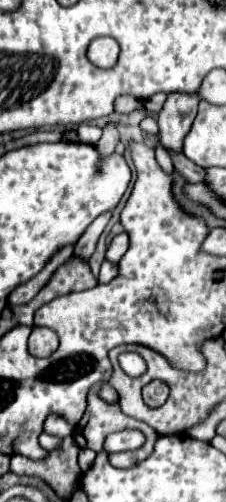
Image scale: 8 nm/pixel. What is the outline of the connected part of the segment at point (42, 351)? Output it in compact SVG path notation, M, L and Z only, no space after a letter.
M32 327L30 339L28 339L28 351L34 357L48 357L52 355L52 351L58 347L58 337L52 329L46 327Z

